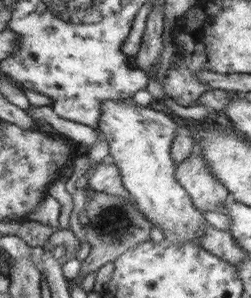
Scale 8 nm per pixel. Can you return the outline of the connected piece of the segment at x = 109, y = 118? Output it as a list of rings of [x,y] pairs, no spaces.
[[[103,100],[101,104],[98,129],[105,135],[110,146],[109,157],[119,168],[122,184],[136,208],[163,233],[173,232],[182,244],[200,245],[207,221],[197,210],[188,190],[176,180],[177,163],[171,154],[175,133],[180,127],[171,116],[151,107],[134,106],[123,100]]]

